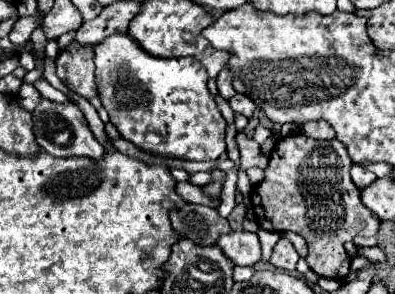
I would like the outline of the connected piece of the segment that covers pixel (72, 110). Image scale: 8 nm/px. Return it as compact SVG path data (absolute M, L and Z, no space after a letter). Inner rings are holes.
M46 98L40 100L40 104L32 110L32 122L34 122L34 136L40 148L44 148L52 156L88 156L94 160L100 160L104 156L104 146L96 142L94 134L88 128L88 122L80 108L72 102L50 102Z

